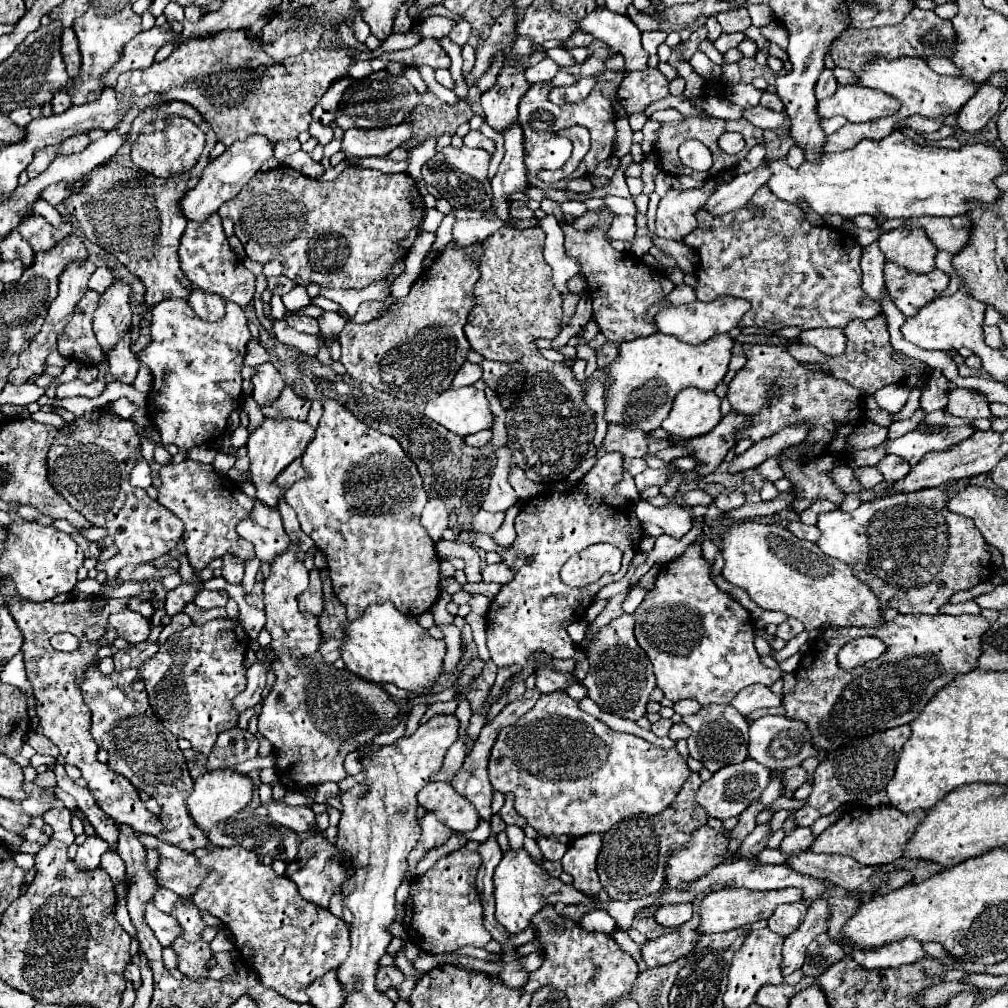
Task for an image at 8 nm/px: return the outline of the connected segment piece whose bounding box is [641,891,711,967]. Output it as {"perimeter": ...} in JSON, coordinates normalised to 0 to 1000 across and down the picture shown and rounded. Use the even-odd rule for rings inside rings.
{"perimeter":[[[699,884],[689,892],[688,896],[688,912],[676,918],[676,924],[664,924],[668,928],[656,928],[652,932],[646,932],[636,938],[636,947],[642,951],[642,959],[652,959],[652,957],[664,957],[670,955],[674,949],[686,945],[689,941],[689,932],[693,932],[693,896],[697,890],[701,890],[705,884]]]}

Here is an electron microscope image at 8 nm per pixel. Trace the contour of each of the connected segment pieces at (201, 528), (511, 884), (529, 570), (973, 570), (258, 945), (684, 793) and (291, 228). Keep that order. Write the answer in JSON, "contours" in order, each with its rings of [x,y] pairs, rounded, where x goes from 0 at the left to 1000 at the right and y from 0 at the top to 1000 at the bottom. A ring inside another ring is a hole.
{"contours":[[[[195,457],[188,459],[178,459],[178,461],[162,461],[158,475],[162,481],[158,483],[158,499],[166,503],[174,513],[178,513],[184,519],[184,529],[182,529],[182,539],[184,539],[184,551],[188,555],[188,561],[191,563],[193,572],[186,578],[180,578],[172,586],[166,588],[164,594],[164,606],[168,612],[176,610],[182,606],[186,598],[193,594],[193,590],[201,584],[201,574],[199,574],[199,564],[203,564],[211,555],[219,553],[221,549],[229,549],[241,557],[251,555],[253,547],[249,539],[245,539],[235,527],[235,519],[243,515],[253,501],[253,495],[247,495],[239,485],[227,475],[211,467],[209,461],[201,461]]],[[[519,842],[515,846],[505,844],[497,856],[491,862],[491,894],[493,894],[493,904],[491,910],[493,914],[503,922],[505,928],[513,928],[517,924],[521,924],[527,918],[529,908],[535,904],[535,900],[539,898],[551,898],[553,894],[561,896],[561,898],[580,898],[580,900],[592,900],[598,902],[596,894],[584,888],[578,888],[576,884],[572,884],[566,878],[557,876],[555,872],[545,870],[533,856],[531,852]]],[[[602,449],[594,453],[590,463],[564,487],[549,489],[545,493],[539,490],[537,495],[531,493],[523,497],[511,513],[513,533],[505,543],[495,543],[485,531],[471,533],[471,543],[495,549],[499,559],[503,559],[511,566],[511,574],[497,582],[483,606],[483,642],[493,662],[521,662],[523,654],[533,644],[549,650],[549,654],[580,654],[580,648],[564,634],[563,624],[559,622],[561,618],[564,620],[576,616],[583,603],[583,600],[578,599],[584,599],[584,594],[589,593],[601,580],[620,572],[622,563],[628,551],[634,547],[634,539],[638,533],[638,521],[630,513],[630,497],[622,497],[610,487],[616,475],[618,453]],[[588,539],[604,539],[616,545],[618,563],[612,569],[600,569],[594,576],[580,582],[563,582],[555,572],[559,557]],[[574,586],[577,596],[574,596]]],[[[975,469],[961,475],[941,477],[934,483],[920,483],[904,489],[882,489],[872,495],[866,495],[864,499],[856,499],[846,509],[828,505],[824,509],[813,511],[811,523],[814,525],[814,533],[811,537],[813,545],[820,549],[822,553],[828,553],[836,559],[842,559],[852,574],[856,574],[866,588],[874,596],[874,604],[888,602],[894,608],[922,608],[932,610],[932,602],[941,598],[943,590],[951,584],[963,584],[969,578],[981,576],[987,568],[987,563],[983,561],[983,551],[977,547],[977,535],[973,527],[967,523],[965,515],[959,515],[955,511],[949,511],[939,505],[939,485],[941,483],[959,483],[959,481],[977,481],[977,485],[983,485],[991,493],[999,491],[997,485],[987,483],[983,469]]],[[[229,840],[229,842],[209,842],[203,850],[197,852],[197,856],[207,864],[205,872],[201,874],[199,882],[191,888],[191,894],[195,902],[205,902],[213,910],[219,912],[219,916],[229,924],[233,930],[233,938],[241,949],[241,955],[245,959],[251,959],[257,965],[257,971],[263,979],[275,983],[277,987],[285,989],[293,995],[307,995],[303,981],[309,973],[324,965],[326,961],[334,961],[342,951],[346,943],[346,920],[340,912],[332,910],[326,902],[313,900],[311,896],[303,894],[293,876],[289,876],[285,870],[275,868],[267,858],[261,858],[259,852],[241,840]]],[[[686,767],[680,779],[674,785],[674,791],[654,809],[628,809],[610,816],[604,824],[598,826],[598,840],[592,850],[592,866],[598,882],[610,894],[638,892],[652,886],[660,876],[660,860],[664,848],[682,838],[689,822],[701,818],[701,807],[689,797],[689,789],[695,781],[693,767]]],[[[356,164],[342,166],[330,180],[309,178],[289,166],[273,166],[263,172],[255,172],[239,191],[219,203],[217,213],[227,215],[233,221],[233,233],[243,245],[249,259],[265,261],[277,259],[281,273],[295,283],[314,281],[328,287],[360,287],[376,277],[382,277],[388,265],[400,257],[410,239],[416,233],[416,221],[420,217],[420,197],[412,180],[404,172],[378,172],[374,168],[360,168]]]]}

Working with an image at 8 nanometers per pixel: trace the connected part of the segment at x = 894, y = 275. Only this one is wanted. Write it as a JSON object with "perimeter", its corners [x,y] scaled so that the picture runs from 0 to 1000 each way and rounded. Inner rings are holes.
{"perimeter":[[[880,259],[876,271],[886,301],[898,314],[908,313],[912,305],[932,295],[941,283],[941,273],[930,267],[926,271],[904,273],[902,269],[896,269],[896,265],[888,265],[888,261]]]}

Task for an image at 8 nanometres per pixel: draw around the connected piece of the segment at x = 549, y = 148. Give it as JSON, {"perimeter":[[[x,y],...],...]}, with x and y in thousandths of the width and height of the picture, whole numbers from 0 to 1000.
{"perimeter":[[[531,82],[525,86],[525,90],[519,94],[519,98],[515,100],[515,120],[521,120],[521,164],[523,164],[523,180],[529,186],[535,188],[543,188],[543,184],[539,180],[533,178],[533,172],[537,168],[545,168],[551,170],[555,168],[566,154],[566,140],[559,134],[555,134],[557,128],[566,126],[566,124],[578,124],[584,128],[586,132],[586,148],[580,154],[580,158],[576,160],[576,164],[570,168],[570,174],[566,174],[566,178],[574,178],[574,176],[582,176],[590,170],[590,166],[604,158],[606,150],[608,150],[608,138],[610,138],[610,110],[608,110],[608,100],[602,98],[594,86],[590,86],[582,98],[568,102],[568,104],[559,104],[553,106],[545,100],[545,90],[547,90],[547,82]]]}

